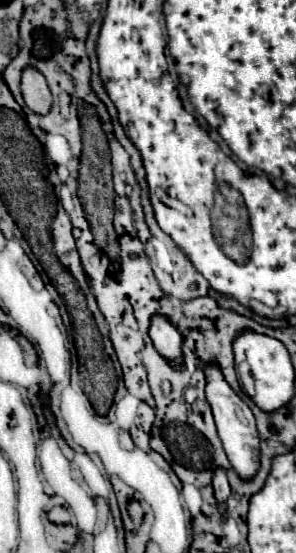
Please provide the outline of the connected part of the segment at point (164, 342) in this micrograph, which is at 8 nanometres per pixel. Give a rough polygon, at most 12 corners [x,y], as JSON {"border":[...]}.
{"border":[[151,317],[149,337],[175,367],[181,365],[181,335],[167,317]]}

